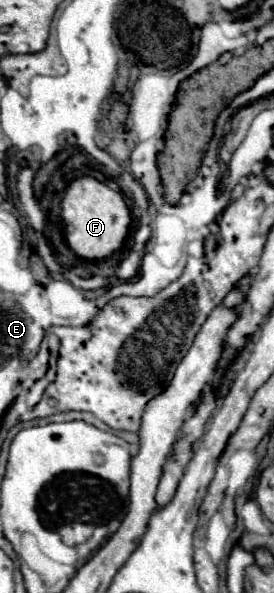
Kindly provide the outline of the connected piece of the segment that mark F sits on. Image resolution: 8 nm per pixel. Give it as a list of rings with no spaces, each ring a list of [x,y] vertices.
[[[94,177],[76,179],[62,199],[62,221],[64,237],[68,247],[86,261],[98,261],[110,257],[116,249],[121,249],[131,225],[131,211],[124,205],[122,197],[108,185],[96,181]]]

